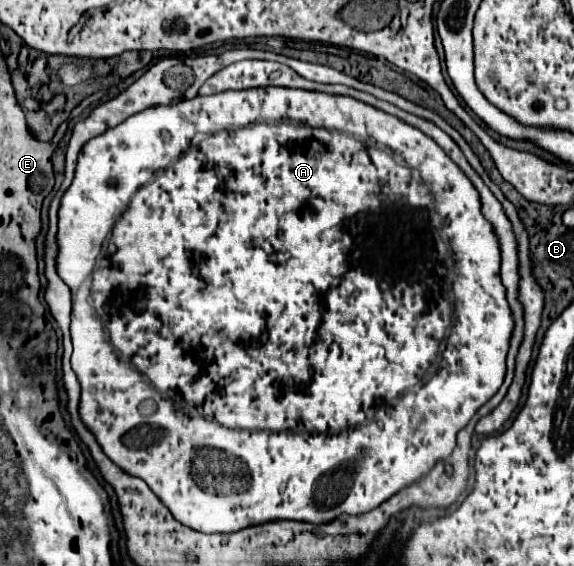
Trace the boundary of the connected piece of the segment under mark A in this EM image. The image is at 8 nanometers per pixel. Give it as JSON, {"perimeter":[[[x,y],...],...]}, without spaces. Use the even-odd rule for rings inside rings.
{"perimeter":[[[265,86],[265,88],[251,88],[251,90],[227,90],[227,92],[219,92],[219,94],[211,94],[211,96],[195,96],[195,98],[191,98],[191,100],[181,100],[181,102],[177,102],[177,104],[169,104],[169,106],[149,106],[149,108],[147,108],[147,110],[143,110],[143,112],[141,112],[141,114],[135,114],[135,116],[133,116],[133,118],[127,118],[127,120],[125,120],[125,122],[121,122],[121,124],[119,124],[119,126],[115,126],[115,128],[111,128],[111,130],[107,130],[107,132],[103,132],[103,134],[99,134],[99,136],[95,136],[95,138],[91,138],[91,140],[89,140],[89,142],[87,142],[87,144],[85,144],[85,146],[83,146],[83,150],[81,150],[81,154],[79,154],[79,160],[77,160],[77,170],[75,170],[75,178],[73,178],[73,182],[71,182],[71,186],[69,186],[69,188],[67,188],[67,192],[65,192],[65,194],[63,194],[63,198],[61,198],[61,206],[59,206],[59,232],[57,232],[57,258],[55,258],[55,260],[57,260],[57,274],[59,274],[59,276],[61,276],[61,280],[63,280],[63,282],[65,282],[65,284],[67,284],[67,286],[69,286],[69,288],[70,288],[70,289],[71,289],[71,292],[72,292],[72,305],[73,305],[73,297],[74,297],[74,294],[75,294],[75,293],[76,293],[76,292],[77,292],[77,291],[78,291],[78,289],[79,289],[79,288],[80,288],[80,287],[81,287],[81,286],[82,286],[82,284],[81,284],[81,282],[83,282],[83,280],[85,280],[85,276],[87,276],[87,274],[91,274],[91,278],[93,278],[93,284],[91,284],[91,294],[89,294],[89,304],[91,304],[91,308],[93,308],[93,310],[95,310],[95,315],[94,315],[94,314],[93,314],[93,313],[92,313],[92,314],[90,314],[90,311],[88,311],[88,309],[86,309],[86,308],[80,308],[80,316],[77,316],[77,315],[75,315],[75,313],[74,313],[74,311],[72,311],[72,312],[71,312],[71,324],[70,324],[70,333],[71,333],[71,341],[72,341],[72,345],[73,345],[73,354],[71,354],[71,368],[73,368],[73,372],[75,372],[75,376],[77,376],[77,380],[79,380],[79,384],[81,384],[81,400],[79,400],[79,418],[81,418],[81,422],[83,422],[83,424],[85,424],[85,428],[87,428],[87,430],[89,430],[89,432],[91,432],[91,434],[93,434],[93,436],[95,436],[95,440],[97,440],[97,442],[99,442],[99,446],[101,446],[101,448],[103,448],[103,452],[105,452],[105,454],[107,454],[107,456],[109,456],[109,458],[111,458],[111,460],[113,460],[113,462],[115,462],[115,464],[117,464],[117,466],[119,466],[119,468],[121,468],[121,470],[125,470],[125,472],[127,472],[127,474],[129,474],[129,476],[135,476],[135,478],[141,478],[141,480],[143,480],[143,482],[145,482],[145,484],[147,484],[147,486],[149,486],[149,488],[151,488],[151,492],[153,492],[153,494],[155,494],[155,496],[157,496],[157,498],[159,498],[159,500],[161,500],[161,502],[163,502],[163,504],[165,504],[165,506],[167,506],[167,508],[169,508],[169,510],[171,510],[171,514],[173,514],[173,518],[175,518],[175,520],[177,520],[177,522],[181,522],[181,524],[183,524],[183,526],[187,526],[187,528],[193,528],[193,530],[197,530],[197,532],[209,532],[209,534],[211,534],[211,532],[217,532],[217,534],[231,534],[231,532],[239,532],[239,530],[243,530],[243,528],[249,528],[249,526],[261,526],[261,524],[267,524],[267,522],[273,522],[273,520],[297,520],[297,522],[309,522],[309,524],[329,524],[329,522],[333,522],[333,520],[335,520],[335,518],[339,518],[339,516],[341,516],[341,514],[365,514],[365,512],[371,512],[371,510],[375,510],[375,508],[377,508],[377,506],[381,506],[381,504],[383,504],[383,502],[385,502],[385,500],[387,500],[387,498],[391,498],[391,496],[393,496],[393,494],[397,494],[397,492],[399,492],[399,490],[403,490],[403,488],[407,488],[407,486],[411,486],[411,484],[415,484],[415,482],[419,482],[419,480],[423,480],[423,478],[425,478],[425,476],[427,476],[427,474],[429,474],[429,472],[431,472],[431,470],[433,470],[433,466],[435,466],[435,464],[437,464],[437,462],[443,462],[443,460],[447,460],[447,458],[449,458],[449,456],[451,456],[451,452],[453,452],[453,448],[455,448],[455,436],[457,436],[457,432],[459,432],[459,430],[463,430],[463,426],[467,426],[467,422],[469,422],[469,420],[471,420],[471,418],[473,418],[473,414],[475,414],[475,412],[477,412],[477,410],[479,410],[479,408],[481,408],[481,406],[483,406],[483,404],[485,404],[485,402],[487,402],[487,398],[491,398],[491,396],[495,396],[495,392],[497,392],[497,390],[499,390],[499,386],[501,386],[501,384],[503,384],[503,378],[505,378],[505,358],[507,358],[507,350],[509,350],[509,340],[511,340],[511,334],[513,334],[513,328],[515,328],[515,322],[513,322],[513,316],[511,316],[511,308],[509,308],[509,302],[507,302],[507,298],[505,298],[505,286],[503,286],[503,282],[501,282],[501,278],[499,278],[499,270],[501,270],[501,248],[499,248],[499,238],[497,238],[497,234],[495,234],[495,228],[493,228],[493,224],[491,224],[491,222],[489,222],[489,220],[487,220],[487,218],[485,218],[485,216],[483,216],[483,212],[481,212],[481,198],[479,198],[479,192],[477,192],[477,190],[475,190],[475,186],[473,186],[473,184],[471,184],[471,180],[469,180],[469,178],[467,178],[467,176],[465,176],[465,174],[463,174],[463,170],[459,170],[459,166],[455,166],[455,162],[453,162],[453,160],[451,160],[451,158],[449,158],[449,156],[447,156],[447,154],[445,154],[445,150],[443,150],[443,148],[439,148],[439,146],[437,146],[437,144],[435,144],[435,142],[433,142],[433,140],[431,140],[431,138],[429,138],[429,136],[427,136],[427,134],[423,134],[423,132],[421,132],[421,130],[419,130],[419,128],[415,128],[415,126],[407,126],[407,122],[403,122],[403,120],[399,120],[399,118],[397,118],[397,116],[391,116],[391,114],[387,114],[387,112],[383,112],[383,110],[379,110],[379,108],[375,108],[375,106],[369,106],[369,104],[365,104],[365,102],[361,102],[361,100],[355,100],[355,98],[351,98],[351,96],[339,96],[339,94],[325,94],[325,92],[313,92],[313,90],[291,90],[291,88],[283,88],[283,86]],[[219,126],[241,126],[241,128],[231,128],[231,130],[219,130]],[[197,132],[207,132],[207,134],[203,134],[203,140],[201,140],[201,142],[197,142],[197,144],[195,144],[195,148],[193,148],[193,152],[185,152],[185,150],[183,150],[183,146],[187,146],[187,142],[189,142],[189,146],[191,146],[191,138],[193,138],[193,136],[195,136],[195,134],[197,134]],[[105,236],[107,236],[107,242],[109,242],[109,244],[107,244],[107,248],[105,248],[105,252],[103,252],[103,258],[99,258],[99,266],[97,266],[97,268],[95,268],[95,258],[97,258],[97,256],[99,256],[99,252],[101,252],[101,244],[103,244],[103,240],[105,240]],[[437,248],[451,248],[451,250],[453,250],[453,252],[455,252],[455,268],[457,268],[457,274],[459,274],[459,276],[457,276],[457,282],[455,282],[455,284],[453,284],[453,286],[449,286],[449,280],[447,280],[447,278],[439,278],[439,276],[437,276],[437,274],[435,274],[435,270],[433,270],[433,252],[439,252],[439,250],[437,250]],[[455,330],[463,330],[463,342],[459,342],[459,338],[455,338]],[[119,358],[123,358],[123,362],[127,362],[127,364],[131,364],[131,366],[133,366],[133,368],[137,368],[137,370],[139,370],[139,372],[141,372],[141,374],[143,374],[143,376],[145,376],[145,378],[147,378],[147,380],[149,380],[149,382],[151,382],[151,384],[153,384],[153,386],[155,386],[155,388],[157,388],[157,390],[151,390],[151,386],[147,386],[147,382],[143,382],[143,378],[139,378],[139,374],[135,374],[135,370],[131,370],[131,366],[127,366],[127,364],[123,364],[123,362],[121,362],[121,360],[119,360]],[[435,366],[437,366],[437,370],[435,370],[435,372],[433,372],[433,376],[431,376],[431,378],[429,378],[429,380],[427,380],[427,382],[425,382],[425,384],[421,384],[421,390],[407,390],[407,388],[415,388],[415,386],[417,386],[417,384],[419,384],[419,382],[423,382],[423,378],[425,378],[425,376],[427,376],[427,374],[429,374],[429,372],[431,372],[431,370],[433,370],[433,368],[435,368]],[[145,400],[153,400],[153,402],[155,402],[155,404],[157,404],[157,410],[155,410],[155,412],[151,412],[151,414],[145,414],[145,412],[141,412],[141,402],[145,402]],[[205,420],[215,420],[215,422],[217,422],[217,424],[219,424],[219,426],[225,426],[225,428],[229,428],[229,430],[247,430],[247,432],[269,432],[269,436],[271,436],[271,434],[273,434],[273,436],[271,436],[271,440],[269,440],[269,438],[267,438],[267,442],[241,442],[241,444],[239,444],[239,442],[209,442],[209,438],[201,438],[201,440],[199,440],[199,438],[197,438],[197,440],[191,440],[191,434],[193,434],[193,430],[191,430],[191,426],[203,426],[203,424],[207,424],[207,422],[205,422]]]}

